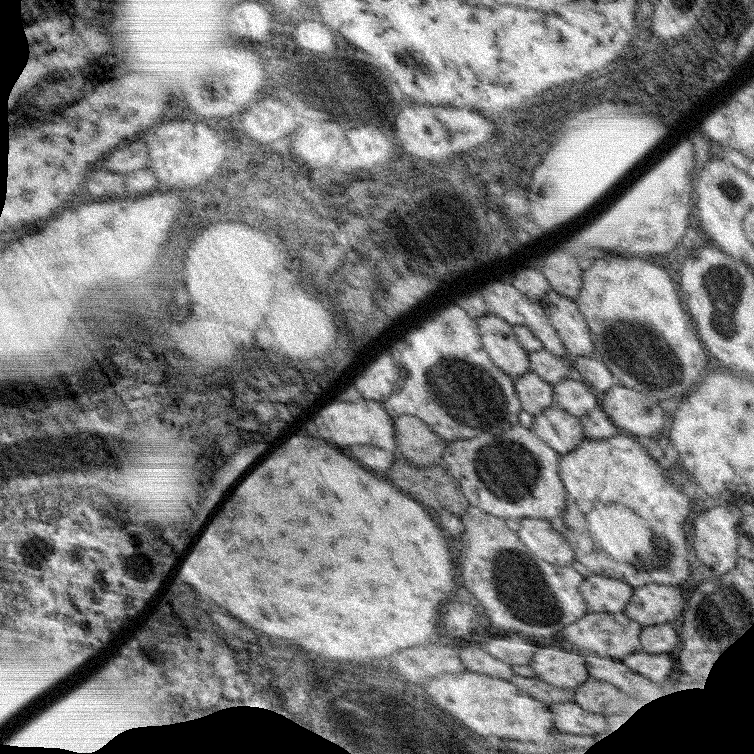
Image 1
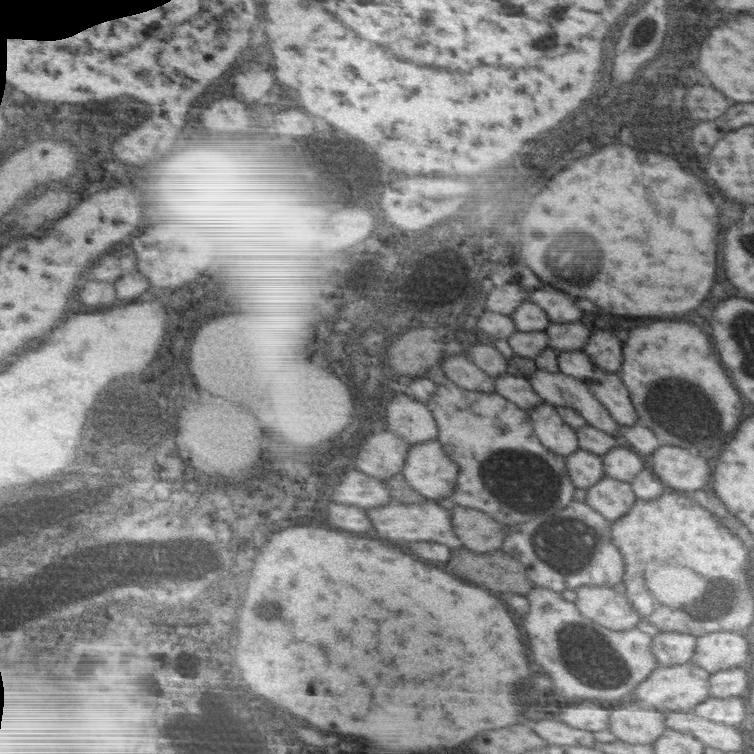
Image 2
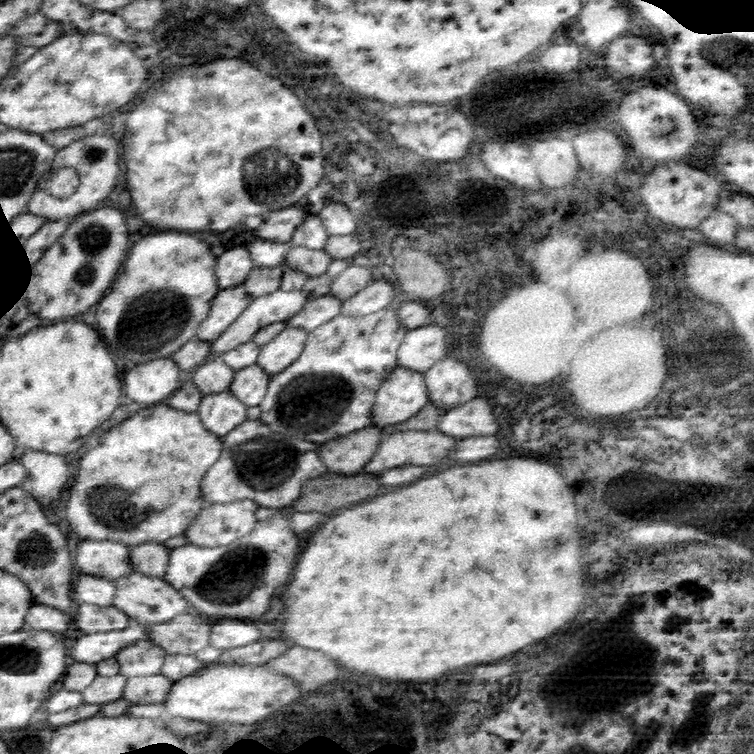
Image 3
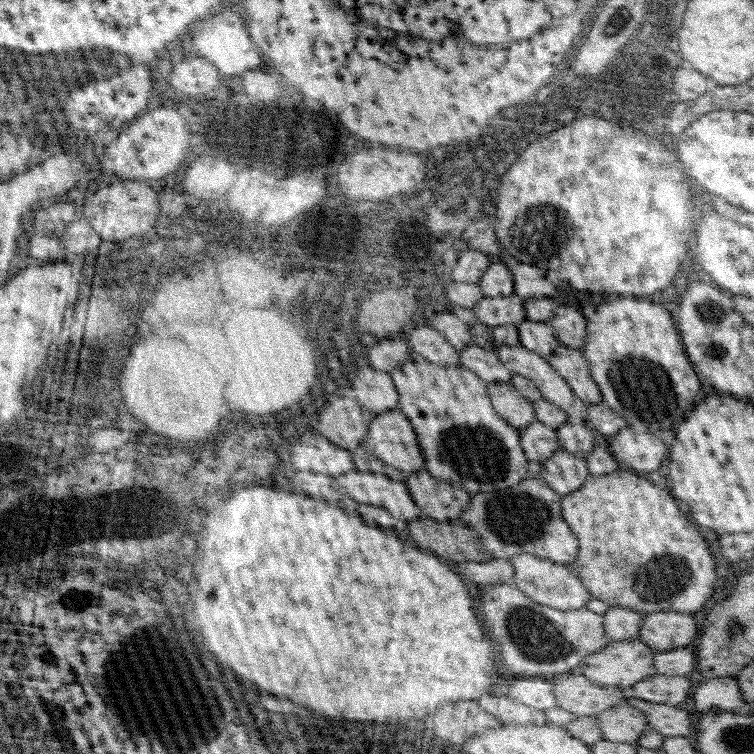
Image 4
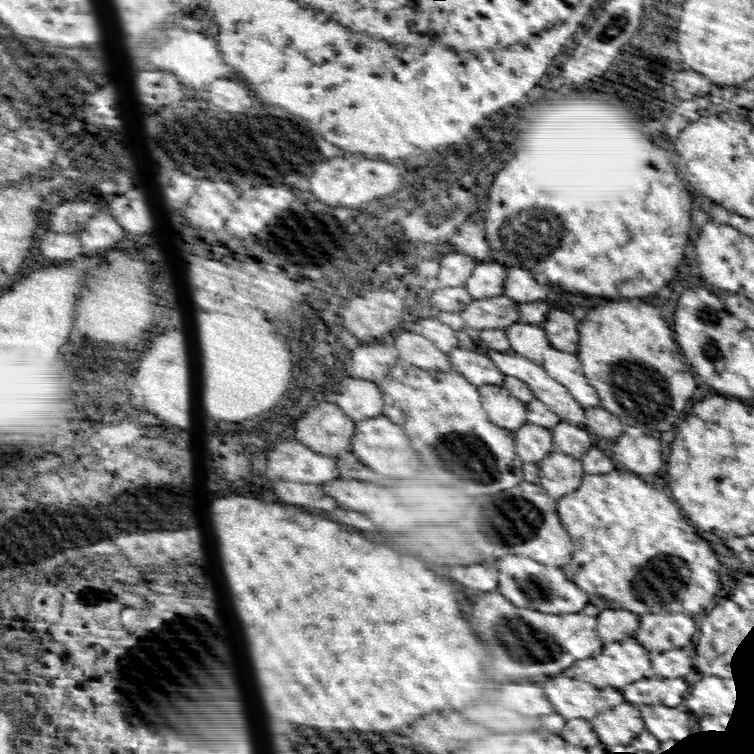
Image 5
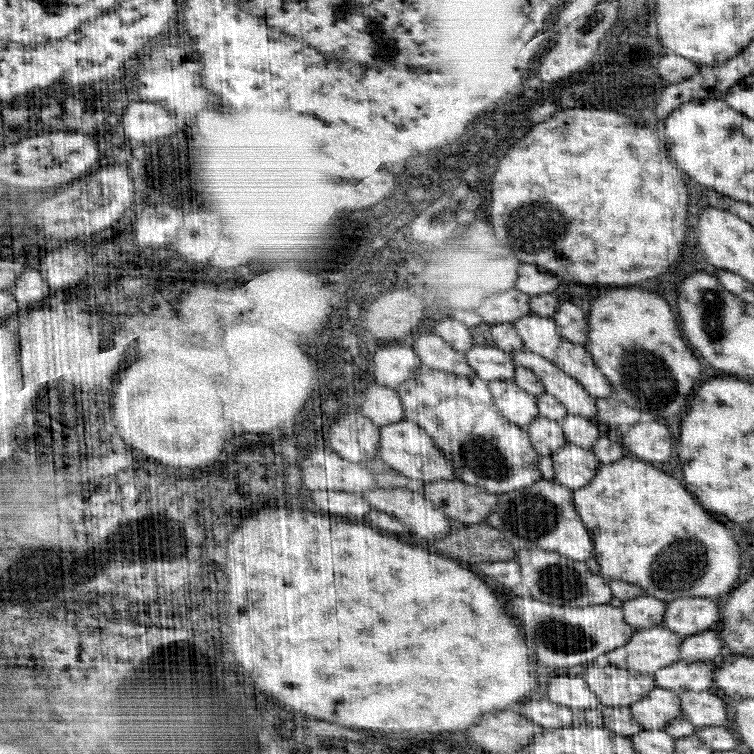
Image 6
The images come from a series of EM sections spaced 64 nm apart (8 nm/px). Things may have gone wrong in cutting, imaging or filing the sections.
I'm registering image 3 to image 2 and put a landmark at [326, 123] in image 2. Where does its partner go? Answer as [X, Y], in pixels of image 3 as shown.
[527, 53]

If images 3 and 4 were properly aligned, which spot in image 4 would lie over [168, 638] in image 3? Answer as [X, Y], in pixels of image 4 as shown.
[591, 702]

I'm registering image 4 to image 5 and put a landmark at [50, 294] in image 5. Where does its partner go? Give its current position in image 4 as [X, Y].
[33, 298]

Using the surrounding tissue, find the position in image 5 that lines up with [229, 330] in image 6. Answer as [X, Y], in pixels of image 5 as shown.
[207, 318]

